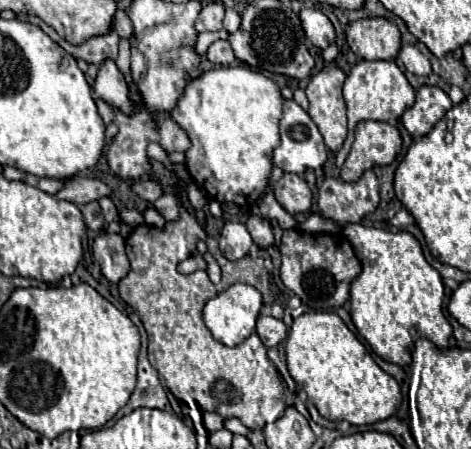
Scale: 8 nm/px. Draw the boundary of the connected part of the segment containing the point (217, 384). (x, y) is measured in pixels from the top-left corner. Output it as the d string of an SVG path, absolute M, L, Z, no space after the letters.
M180 184L176 188L178 188L176 198L180 204L180 218L166 222L164 228L142 224L142 226L134 228L132 234L128 236L126 254L130 260L130 272L118 284L120 296L128 306L132 302L132 306L136 308L136 312L146 328L146 334L148 334L148 360L158 370L162 384L176 398L180 396L178 392L190 392L202 410L216 412L222 418L234 416L246 428L260 430L260 428L264 428L264 424L275 422L276 418L280 418L282 412L286 410L286 404L282 400L284 386L282 386L280 374L278 374L276 366L270 362L270 358L266 356L266 347L262 344L262 340L256 336L256 333L252 334L244 344L228 347L216 342L212 338L210 330L204 326L202 306L206 304L206 300L216 296L216 288L210 282L206 270L196 270L192 274L180 274L176 270L176 266L180 260L184 260L186 256L196 252L198 240L206 240L206 230L202 228L206 222L206 214L202 210L184 208L184 204L180 202Z

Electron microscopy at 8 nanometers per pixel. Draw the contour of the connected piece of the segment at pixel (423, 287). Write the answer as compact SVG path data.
M350 224L344 228L346 238L354 246L354 252L362 264L360 276L350 286L350 316L360 336L366 338L370 348L386 362L408 366L412 362L412 346L418 338L428 338L438 348L448 348L452 326L442 314L442 300L444 300L444 284L434 270L418 244L418 240L408 232L388 232L380 228L366 228L362 224Z

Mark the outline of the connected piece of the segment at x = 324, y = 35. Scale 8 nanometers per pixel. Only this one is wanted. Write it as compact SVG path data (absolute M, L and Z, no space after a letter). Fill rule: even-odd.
M302 8L300 10L300 20L306 38L312 42L316 48L326 48L330 42L334 42L334 28L332 22L318 10L318 8Z

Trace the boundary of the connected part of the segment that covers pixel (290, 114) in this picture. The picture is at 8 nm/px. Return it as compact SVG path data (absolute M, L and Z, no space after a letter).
M284 100L284 114L280 120L280 146L274 150L272 164L282 168L284 172L294 172L294 174L304 174L306 170L318 170L324 166L328 158L328 148L324 144L324 138L318 130L318 126L312 122L306 110L302 110L294 100Z

